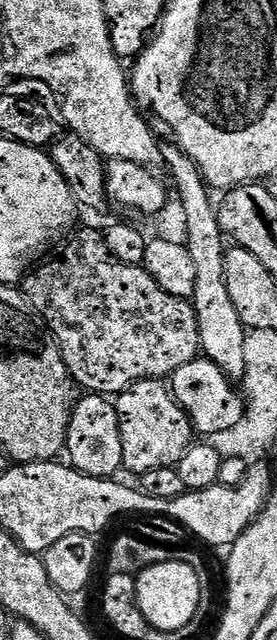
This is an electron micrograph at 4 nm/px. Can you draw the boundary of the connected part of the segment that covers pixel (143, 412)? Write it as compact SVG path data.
M161 379L137 381L116 394L119 435L123 441L123 466L134 475L148 469L167 469L176 463L195 441L195 430L181 404L173 397L170 386Z

